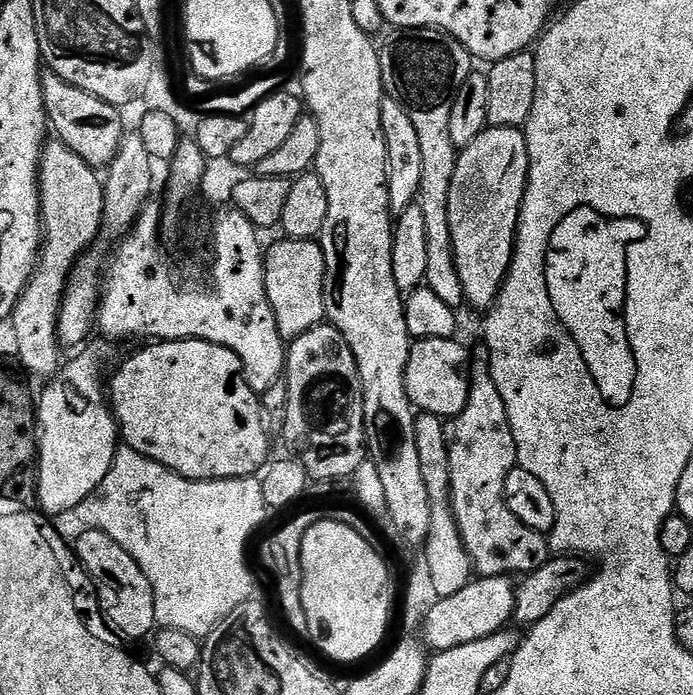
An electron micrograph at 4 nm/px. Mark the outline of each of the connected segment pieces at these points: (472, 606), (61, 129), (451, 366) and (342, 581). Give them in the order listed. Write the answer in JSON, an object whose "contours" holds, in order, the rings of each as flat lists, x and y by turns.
{"contours":[[[481,576,473,579,464,589,458,591,458,594,440,598,440,601,423,615,422,640,433,653,454,650,454,646,478,642,478,638,486,638,507,629,515,611,516,584,507,576]],[[45,71,40,81,42,102,55,139,78,154,91,168,107,169,118,154,122,138,126,135,124,120,120,117,121,109,117,105,102,102,102,98,94,94,86,94,86,90,78,90,78,86,70,86,70,82,58,78,58,74,53,72]],[[430,338,429,340,417,340,410,350,410,358,406,362,406,394,410,398,413,409,420,412,429,412,441,418,451,418,462,414,462,410,468,401,468,376,466,369,470,364,470,352,459,344,459,339]],[[343,519,323,520,310,530,306,530,306,538,302,538,302,610,306,610,306,626,308,627,306,636,316,643,316,648,320,652,325,652,332,660,337,660,340,664,352,664,355,660,364,660,380,643,384,640,384,635,388,632,388,619,392,616,392,576,388,573,388,564,372,549,372,544,356,528,351,528,348,524,343,524]]]}

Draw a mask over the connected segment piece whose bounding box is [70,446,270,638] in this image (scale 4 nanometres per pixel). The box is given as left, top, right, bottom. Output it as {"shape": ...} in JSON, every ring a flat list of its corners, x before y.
{"shape":[[127,446,117,451,114,462,110,466,110,474,106,474,98,491,89,500,79,504,70,514,71,519,76,519,80,523,81,529,93,528,102,530,102,534,110,534,110,538,114,538,114,542,118,542,118,546,122,546,126,554,135,558,142,574,146,574,146,582,150,582,154,590,154,618,160,628,186,630,186,634,201,638,209,636,214,626,218,626,218,622,222,622,222,618,230,614,230,610,242,606,242,602,253,599,252,572,248,569,248,560,244,555,248,552,248,539,263,526,264,519,268,515,270,515,270,509,268,503,262,498,262,486,256,476,239,476,233,480,187,480,177,472,171,472,166,466,138,454,138,450]]}

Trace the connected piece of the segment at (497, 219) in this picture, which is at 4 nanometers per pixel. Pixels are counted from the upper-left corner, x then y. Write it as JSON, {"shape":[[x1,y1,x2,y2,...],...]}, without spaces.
{"shape":[[487,127,470,146,459,149,454,178,450,182,450,238,454,250,454,262,458,278,462,278,462,290,467,307,487,310,495,304,500,287,508,276,512,264,512,252,516,249,516,227,522,210,522,198,528,181,528,151,526,138,520,128]]}

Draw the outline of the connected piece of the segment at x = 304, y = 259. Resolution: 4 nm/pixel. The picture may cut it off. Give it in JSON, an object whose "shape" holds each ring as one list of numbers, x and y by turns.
{"shape":[[280,238,277,244,267,245,264,254,264,281,266,298,274,310,280,337,285,342,297,340,310,329,325,323,324,275,326,262,324,252,316,240,289,240]]}

